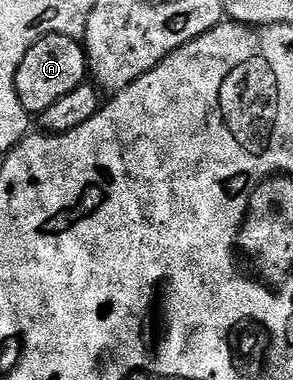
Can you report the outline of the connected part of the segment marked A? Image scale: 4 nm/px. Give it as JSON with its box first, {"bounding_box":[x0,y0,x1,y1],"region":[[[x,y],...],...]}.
{"bounding_box":[16,35,88,116],"region":[[[46,35],[28,53],[24,53],[24,61],[20,61],[20,69],[16,73],[16,89],[20,97],[20,105],[29,111],[31,116],[41,116],[60,97],[68,97],[72,89],[87,82],[88,64],[86,48],[81,42],[67,35]]]}

